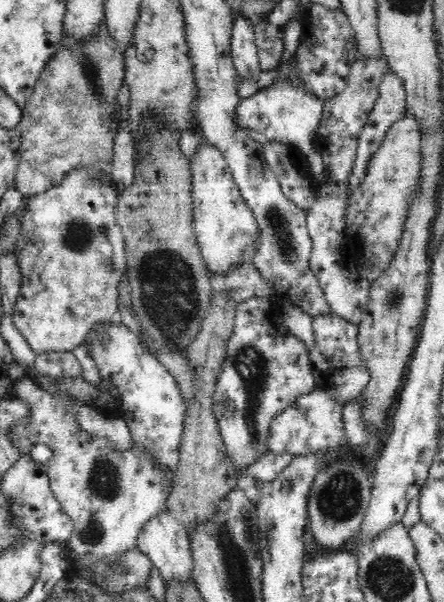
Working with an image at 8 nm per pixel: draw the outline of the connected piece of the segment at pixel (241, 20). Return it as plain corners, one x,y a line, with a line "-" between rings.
234,16
230,55
241,77
258,79
260,67
253,24
245,16

